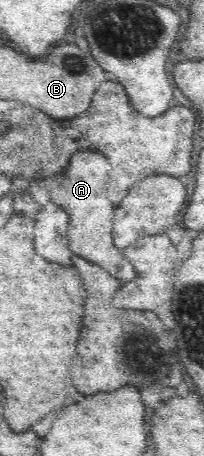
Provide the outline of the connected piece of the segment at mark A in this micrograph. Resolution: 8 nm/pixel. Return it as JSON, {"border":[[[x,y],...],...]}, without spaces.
{"border":[[[77,150],[71,154],[71,160],[67,168],[64,168],[51,182],[48,187],[51,193],[51,200],[61,204],[69,215],[67,226],[68,245],[72,254],[78,254],[81,258],[87,259],[105,268],[111,276],[124,283],[135,278],[134,266],[128,258],[123,256],[123,251],[113,244],[113,212],[117,205],[109,202],[105,184],[109,180],[111,164],[105,154],[87,150]]]}

